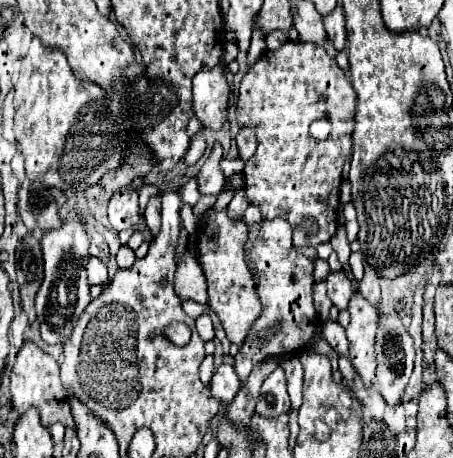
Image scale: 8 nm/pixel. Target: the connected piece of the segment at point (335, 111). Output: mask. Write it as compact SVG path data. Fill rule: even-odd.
M284 42L278 50L266 50L258 62L248 70L240 84L240 96L236 104L236 118L240 126L250 126L256 132L258 148L244 168L244 188L248 200L258 204L264 220L284 218L294 228L294 248L312 246L328 242L338 228L336 210L340 206L338 194L342 184L342 166L352 152L352 130L354 130L354 110L356 92L346 80L344 72L338 68L336 60L326 54L324 48L304 42ZM316 118L328 118L332 122L332 134L328 140L314 140L308 132ZM302 220L314 220L318 230L306 234L302 230Z

